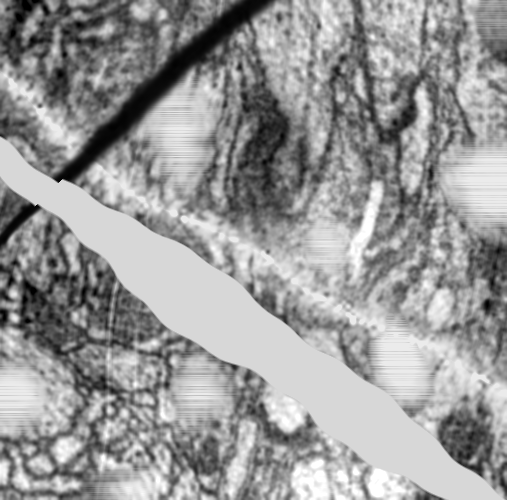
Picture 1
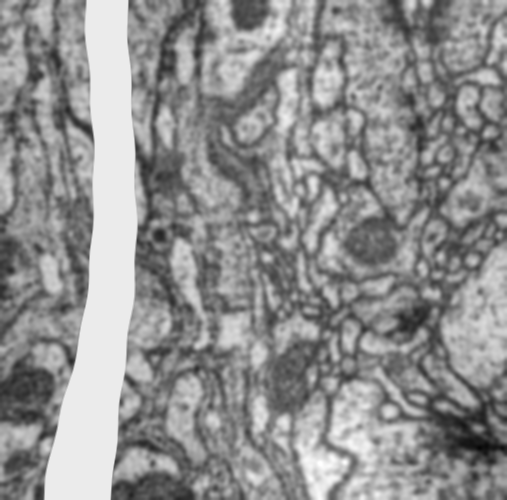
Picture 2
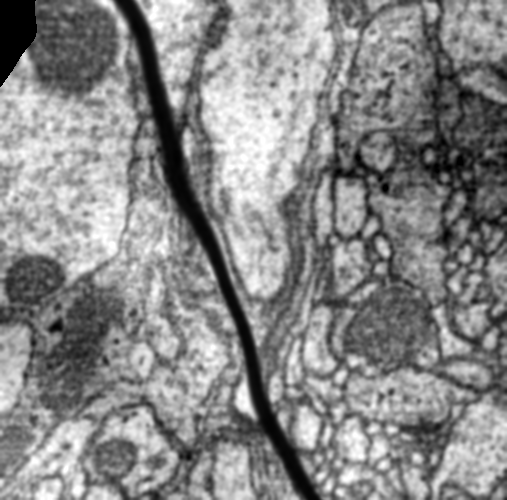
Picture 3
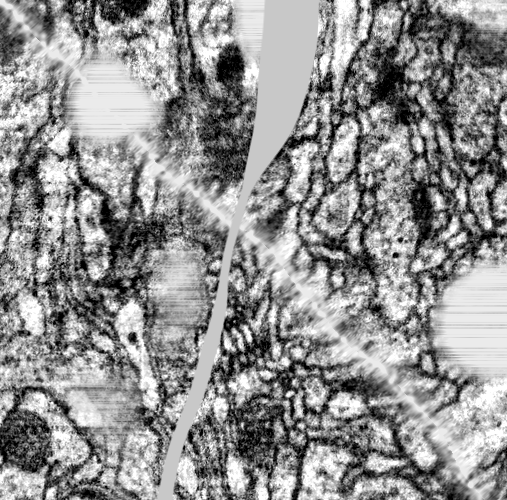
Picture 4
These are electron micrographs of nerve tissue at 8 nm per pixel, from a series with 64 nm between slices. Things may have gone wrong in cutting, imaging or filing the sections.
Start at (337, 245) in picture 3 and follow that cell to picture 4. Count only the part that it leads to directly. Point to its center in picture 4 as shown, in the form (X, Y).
(339, 205)

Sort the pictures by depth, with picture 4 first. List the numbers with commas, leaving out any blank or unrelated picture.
4, 2, 1, 3

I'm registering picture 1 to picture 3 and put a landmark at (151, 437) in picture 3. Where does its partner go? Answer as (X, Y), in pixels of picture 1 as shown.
(430, 411)

